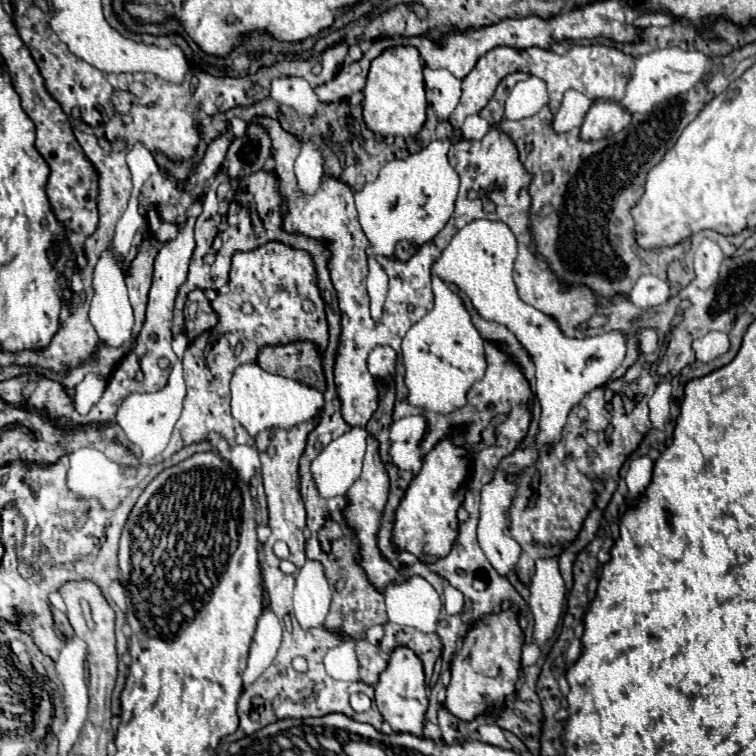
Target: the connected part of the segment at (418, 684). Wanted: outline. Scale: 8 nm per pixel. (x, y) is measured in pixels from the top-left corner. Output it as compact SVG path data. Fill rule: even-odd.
M400 645L390 653L388 667L380 673L378 683L376 683L376 705L382 717L390 723L392 731L422 735L424 713L428 709L424 669L422 669L420 657L408 645Z

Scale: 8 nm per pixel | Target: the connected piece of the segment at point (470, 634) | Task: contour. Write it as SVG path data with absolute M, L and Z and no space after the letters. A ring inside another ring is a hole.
M504 609L480 617L464 635L460 651L452 659L452 679L446 687L446 707L452 715L470 721L486 707L502 707L504 697L514 693L520 671L520 651L524 633L518 625L518 613Z

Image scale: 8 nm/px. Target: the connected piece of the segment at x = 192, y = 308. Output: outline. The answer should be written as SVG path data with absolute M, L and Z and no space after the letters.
M194 289L188 293L184 305L184 329L190 341L200 337L206 331L212 331L218 323L218 313L212 309L202 289Z

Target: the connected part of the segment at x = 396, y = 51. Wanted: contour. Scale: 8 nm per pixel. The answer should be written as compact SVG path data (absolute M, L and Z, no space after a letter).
M398 45L384 49L370 65L368 81L364 87L364 123L378 137L410 137L416 135L426 121L426 93L422 77L422 57L416 47Z

